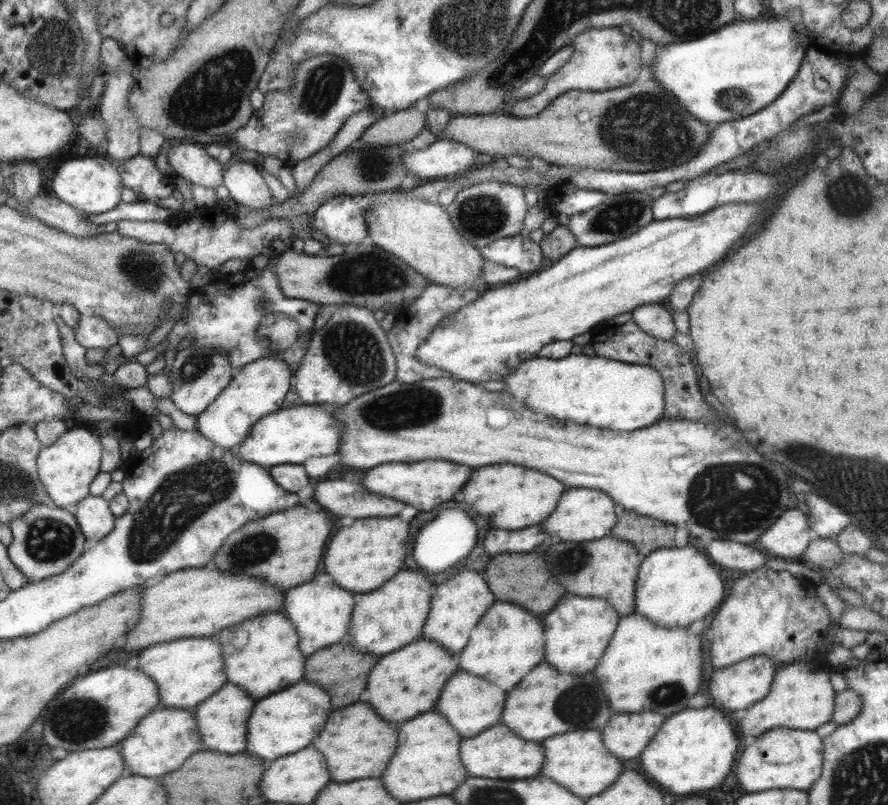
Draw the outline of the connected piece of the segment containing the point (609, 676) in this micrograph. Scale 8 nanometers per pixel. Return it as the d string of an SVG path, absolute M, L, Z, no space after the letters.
M637 611L620 618L610 644L593 670L614 713L658 712L667 719L688 708L688 696L699 692L703 679L702 635L696 630L699 629L657 626Z

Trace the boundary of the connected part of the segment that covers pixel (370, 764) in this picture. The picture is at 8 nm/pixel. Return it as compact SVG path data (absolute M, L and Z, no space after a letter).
M364 700L354 703L354 706L332 712L326 722L326 728L312 741L314 748L324 754L332 780L340 782L382 776L386 764L394 756L396 744L398 744L398 728L382 720L376 712L372 712L368 702Z

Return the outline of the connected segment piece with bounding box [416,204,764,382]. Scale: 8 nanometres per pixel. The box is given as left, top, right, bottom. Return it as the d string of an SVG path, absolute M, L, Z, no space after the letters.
M725 204L696 218L667 218L652 220L629 237L599 247L572 248L546 270L536 271L528 278L508 283L502 288L484 287L474 302L462 306L440 320L438 326L418 346L416 357L428 365L452 373L452 378L468 382L504 380L509 371L527 359L540 356L542 347L557 341L572 342L580 334L593 333L600 323L618 314L636 310L642 304L666 304L672 290L684 278L702 273L706 268L722 262L730 248L764 222L764 208L760 204Z

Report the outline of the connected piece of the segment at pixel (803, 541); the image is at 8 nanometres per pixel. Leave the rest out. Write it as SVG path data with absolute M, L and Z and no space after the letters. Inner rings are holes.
M794 506L782 512L758 542L770 558L801 559L813 536L807 515Z

